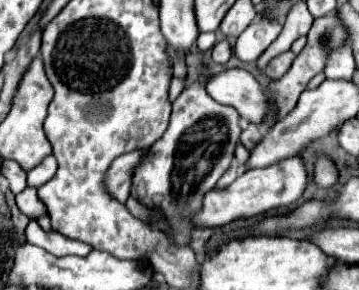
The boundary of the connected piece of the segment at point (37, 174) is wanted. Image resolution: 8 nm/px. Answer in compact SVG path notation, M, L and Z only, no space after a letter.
M48 155L38 167L28 171L28 187L44 185L54 173L56 173L56 159L52 155Z

